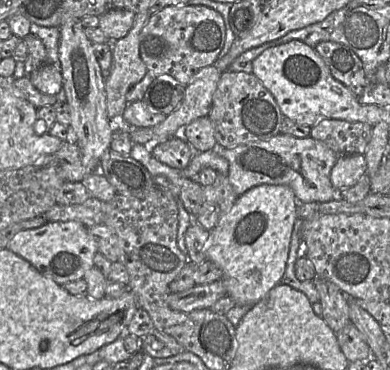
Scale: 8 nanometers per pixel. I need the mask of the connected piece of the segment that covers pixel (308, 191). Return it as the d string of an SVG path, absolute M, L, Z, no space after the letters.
M278 134L265 141L234 148L224 148L216 142L212 150L228 161L227 177L238 196L255 186L269 184L288 186L293 190L299 203L322 203L340 199L340 193L333 187L330 180L331 169L339 155L323 142L310 136L297 138Z

